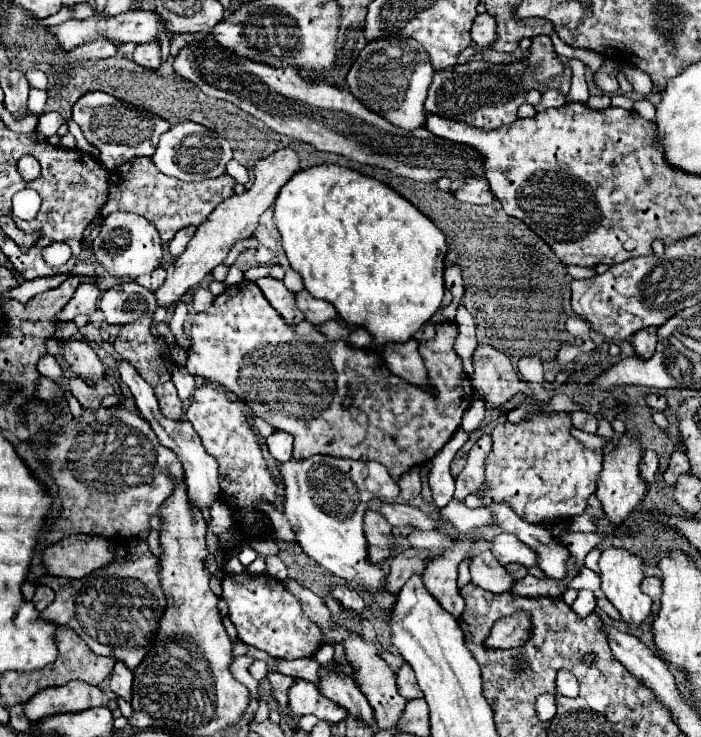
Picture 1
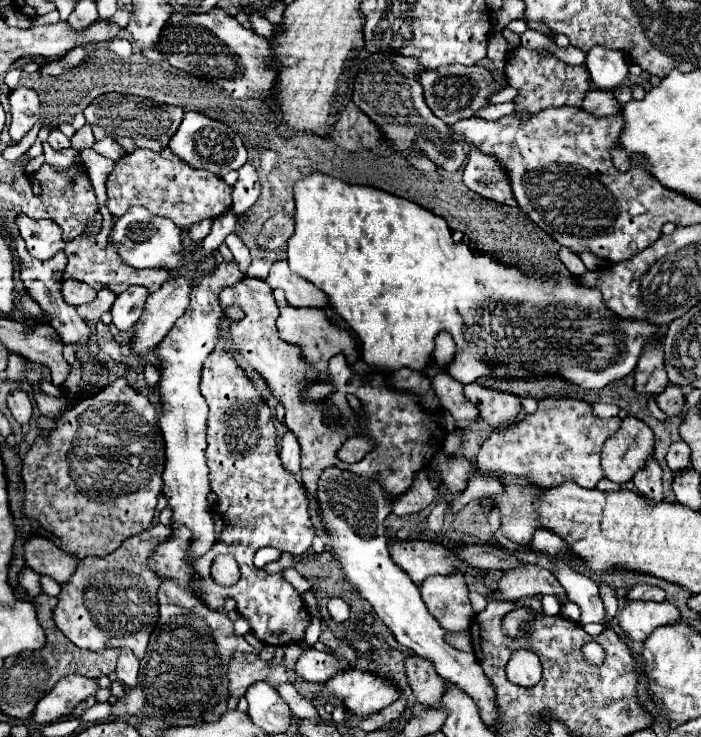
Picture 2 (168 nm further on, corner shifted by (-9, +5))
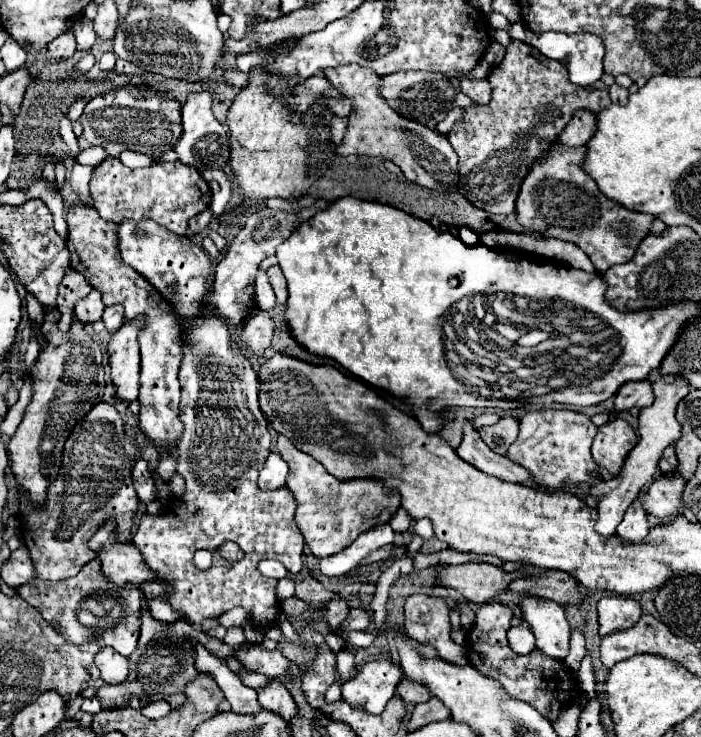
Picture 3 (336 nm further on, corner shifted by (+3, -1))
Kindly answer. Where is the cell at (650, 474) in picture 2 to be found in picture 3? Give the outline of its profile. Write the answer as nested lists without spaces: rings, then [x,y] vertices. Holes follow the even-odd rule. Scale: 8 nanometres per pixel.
[[[636,500],[626,510],[626,516],[624,516],[622,524],[618,526],[618,536],[622,538],[624,544],[640,544],[648,536],[648,530],[650,530],[650,526],[646,520],[646,512],[642,510],[640,500]]]

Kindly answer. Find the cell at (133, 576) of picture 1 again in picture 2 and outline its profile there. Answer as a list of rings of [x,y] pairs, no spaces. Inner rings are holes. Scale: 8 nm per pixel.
[[[156,524],[142,534],[126,538],[116,552],[104,558],[80,560],[70,580],[62,584],[58,606],[54,608],[56,626],[80,648],[130,648],[136,658],[142,658],[160,616],[158,586],[162,584],[162,578],[150,568],[150,558],[154,548],[164,544],[170,534],[172,530],[168,526]]]

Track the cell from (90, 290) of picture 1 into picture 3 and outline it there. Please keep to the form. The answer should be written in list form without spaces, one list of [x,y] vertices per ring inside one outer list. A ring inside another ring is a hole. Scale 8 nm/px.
[[[92,290],[84,300],[80,300],[80,304],[76,304],[74,314],[82,320],[82,322],[96,322],[100,320],[104,312],[104,304],[102,304],[102,296],[98,290]]]

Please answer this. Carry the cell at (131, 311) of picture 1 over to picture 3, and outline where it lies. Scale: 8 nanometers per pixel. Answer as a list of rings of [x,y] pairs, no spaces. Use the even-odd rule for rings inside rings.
[[[120,304],[106,308],[102,314],[102,320],[106,324],[106,330],[118,330],[122,326],[122,320],[124,320],[124,308]]]

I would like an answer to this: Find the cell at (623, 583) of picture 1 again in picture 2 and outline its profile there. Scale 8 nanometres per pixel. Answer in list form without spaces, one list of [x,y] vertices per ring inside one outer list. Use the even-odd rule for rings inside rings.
[[[626,602],[620,614],[620,626],[632,640],[646,640],[650,632],[662,624],[674,622],[680,612],[670,602]]]

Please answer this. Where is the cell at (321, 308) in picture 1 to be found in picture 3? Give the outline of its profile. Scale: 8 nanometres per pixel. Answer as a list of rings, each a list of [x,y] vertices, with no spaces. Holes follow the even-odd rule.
[[[270,266],[270,268],[268,268],[268,276],[270,276],[272,290],[274,290],[274,294],[276,294],[276,300],[278,300],[280,304],[284,304],[286,298],[288,298],[288,290],[286,290],[286,278],[284,278],[282,270],[280,270],[278,266]]]

